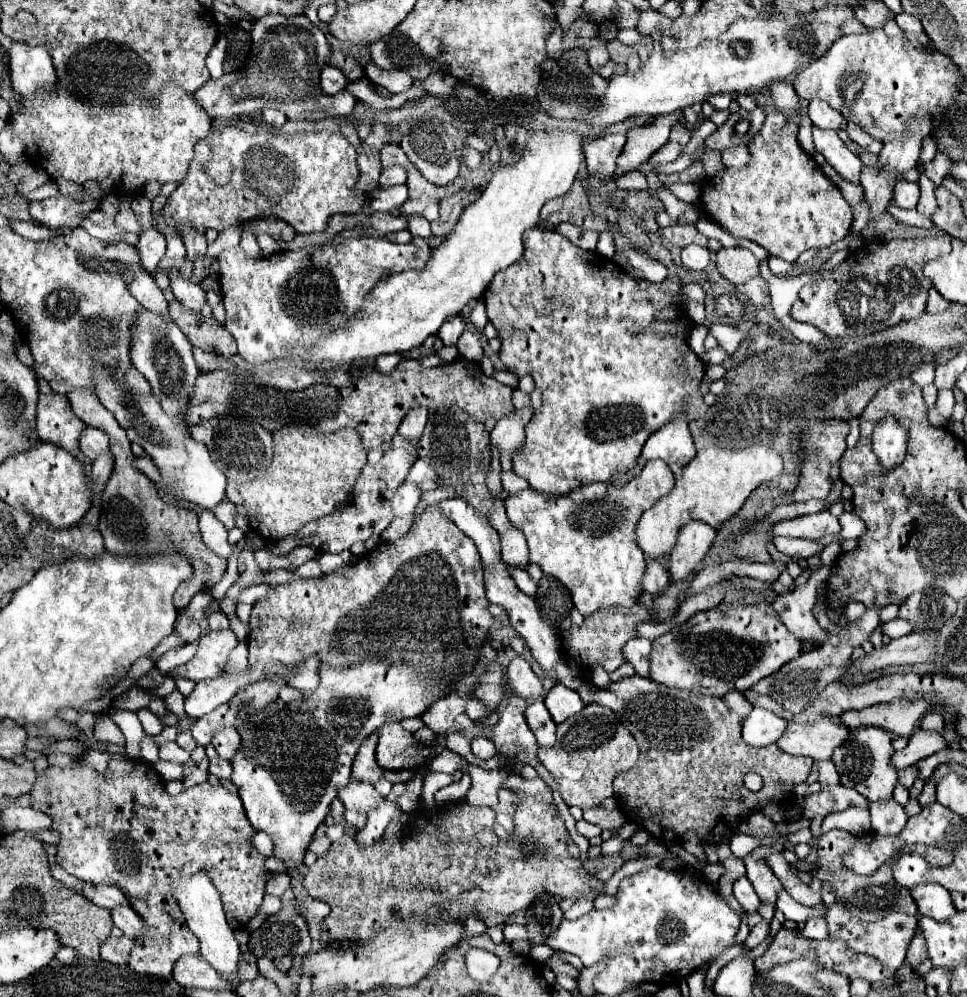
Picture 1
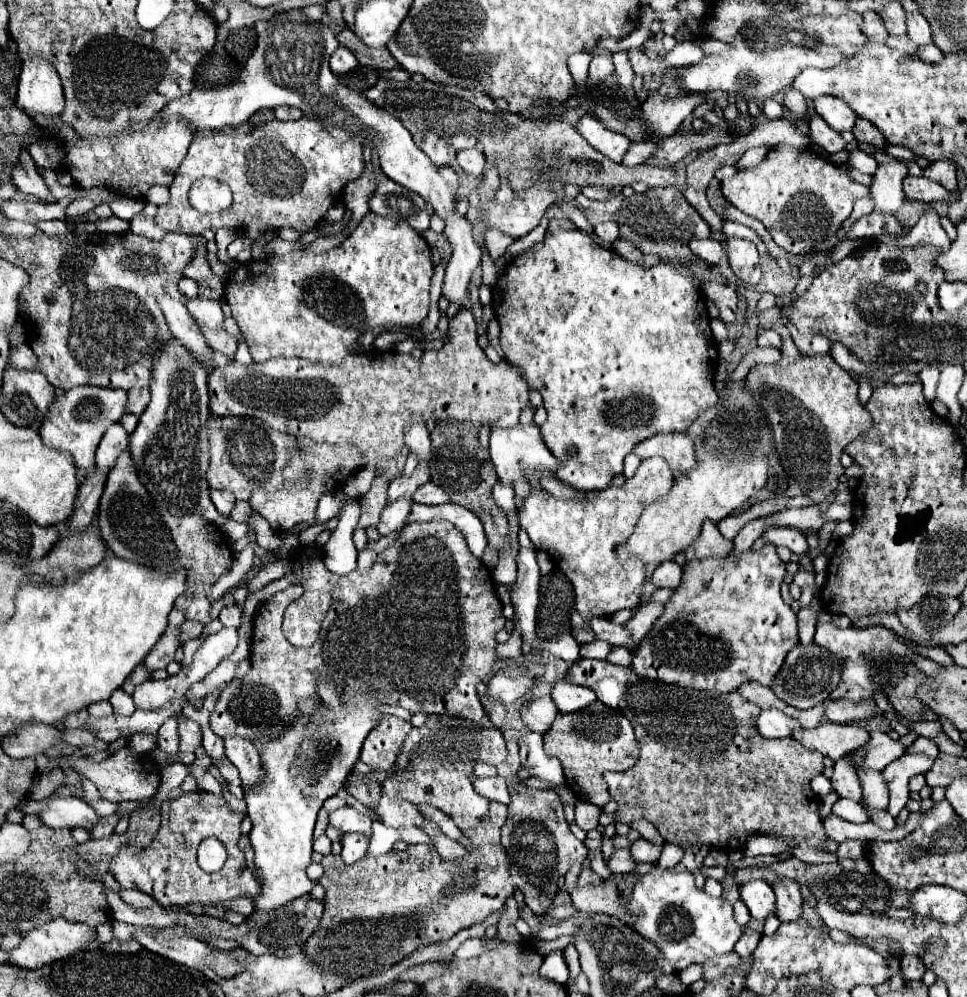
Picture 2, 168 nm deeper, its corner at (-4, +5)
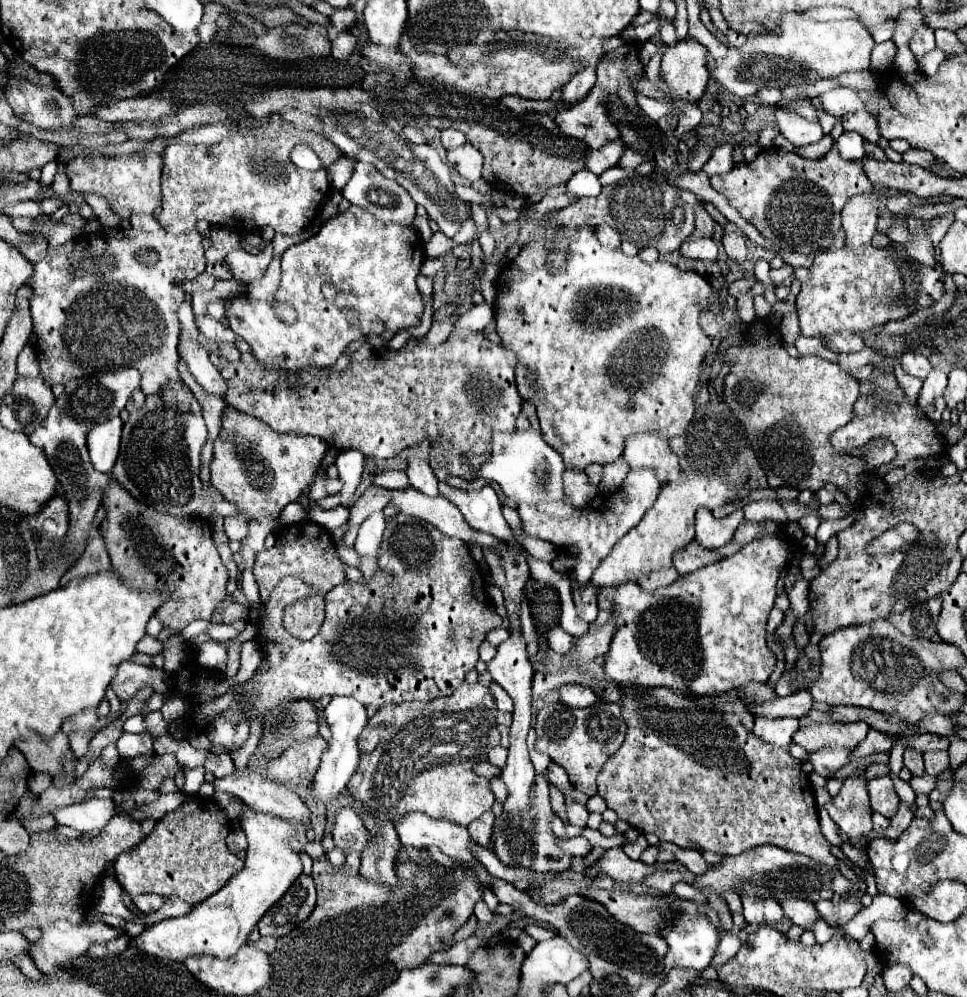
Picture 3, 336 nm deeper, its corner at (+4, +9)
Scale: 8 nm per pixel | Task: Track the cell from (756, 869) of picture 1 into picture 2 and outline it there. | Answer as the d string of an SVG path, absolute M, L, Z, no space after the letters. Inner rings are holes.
M790 880L774 882L772 890L776 894L776 916L780 922L794 922L802 914L802 896L800 886Z

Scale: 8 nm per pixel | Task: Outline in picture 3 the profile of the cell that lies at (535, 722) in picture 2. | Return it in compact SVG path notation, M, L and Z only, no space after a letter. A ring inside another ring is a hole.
M496 682L490 684L490 692L494 694L494 702L496 702L496 706L498 706L500 712L512 712L512 710L514 710L512 698L510 698L510 696L508 696Z

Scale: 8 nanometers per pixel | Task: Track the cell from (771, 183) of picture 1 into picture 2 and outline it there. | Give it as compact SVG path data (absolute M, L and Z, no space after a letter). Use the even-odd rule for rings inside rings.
M774 146L766 158L748 170L738 170L732 178L720 182L724 198L744 214L760 220L774 242L790 254L814 250L820 242L836 234L842 222L852 214L854 200L868 196L868 186L852 182L844 168L824 160L810 148Z

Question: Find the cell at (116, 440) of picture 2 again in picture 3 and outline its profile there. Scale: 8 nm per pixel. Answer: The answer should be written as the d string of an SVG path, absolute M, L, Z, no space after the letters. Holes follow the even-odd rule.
M120 416L110 418L94 426L88 434L88 452L98 472L110 472L120 452L122 420Z

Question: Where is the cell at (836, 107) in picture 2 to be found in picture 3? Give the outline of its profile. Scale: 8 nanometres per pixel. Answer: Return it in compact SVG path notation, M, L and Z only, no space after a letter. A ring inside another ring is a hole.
M834 88L824 92L822 96L822 108L832 114L832 116L844 116L848 112L858 112L858 110L866 110L860 92L852 90L852 88Z

